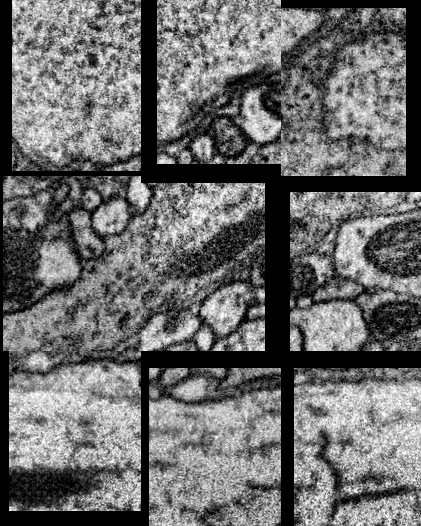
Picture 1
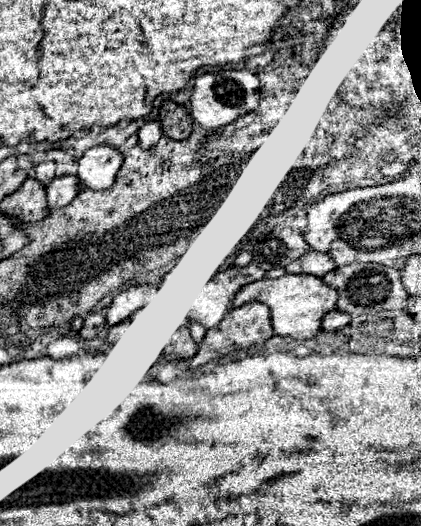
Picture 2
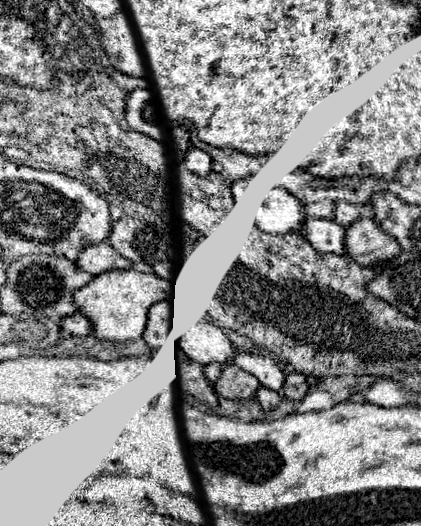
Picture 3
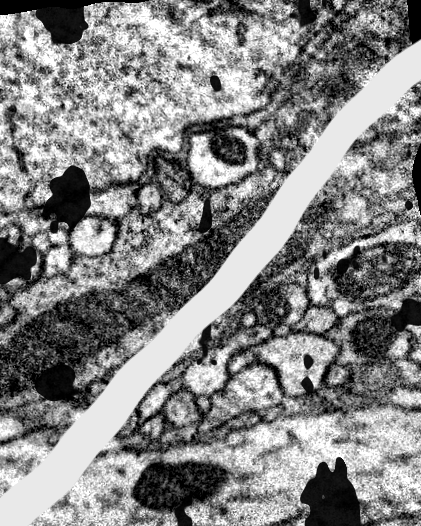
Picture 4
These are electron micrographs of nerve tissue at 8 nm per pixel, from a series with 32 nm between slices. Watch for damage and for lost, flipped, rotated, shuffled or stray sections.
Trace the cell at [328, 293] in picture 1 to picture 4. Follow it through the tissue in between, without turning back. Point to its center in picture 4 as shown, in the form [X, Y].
[316, 320]

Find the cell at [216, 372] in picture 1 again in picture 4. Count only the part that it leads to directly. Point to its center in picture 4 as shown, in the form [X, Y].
[181, 409]

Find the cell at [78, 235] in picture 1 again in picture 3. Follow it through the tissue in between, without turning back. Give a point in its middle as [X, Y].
[368, 246]

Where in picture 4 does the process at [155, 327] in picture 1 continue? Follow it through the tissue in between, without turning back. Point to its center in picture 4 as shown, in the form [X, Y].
[152, 405]

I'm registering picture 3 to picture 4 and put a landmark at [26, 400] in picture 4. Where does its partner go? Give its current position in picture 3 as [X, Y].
[362, 373]

